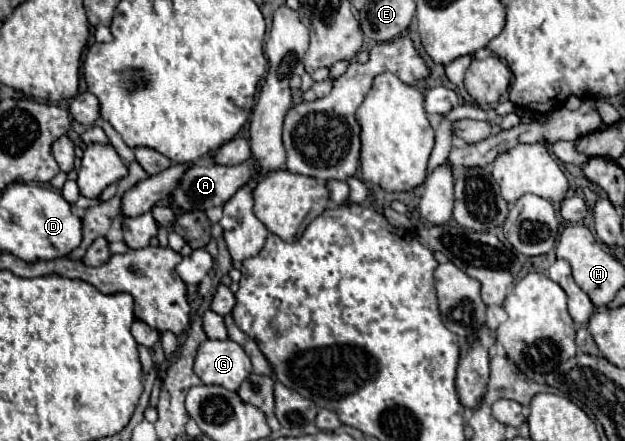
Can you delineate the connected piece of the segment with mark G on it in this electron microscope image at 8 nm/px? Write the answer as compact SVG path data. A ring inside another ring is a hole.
M207 339L197 349L193 371L205 385L221 385L237 391L251 373L251 361L243 347L231 339Z

